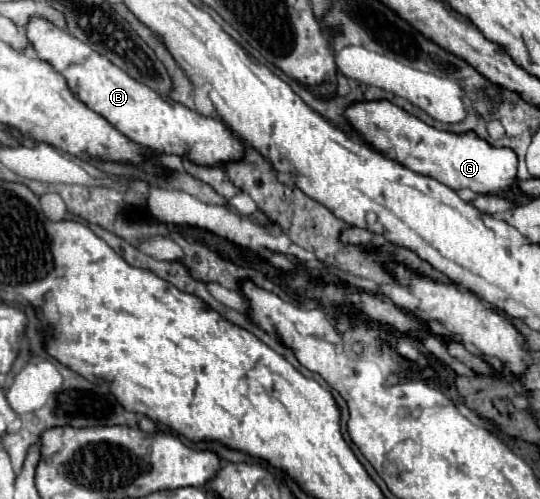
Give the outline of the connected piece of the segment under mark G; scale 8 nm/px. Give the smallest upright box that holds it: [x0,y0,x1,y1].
[344,99,522,199]

